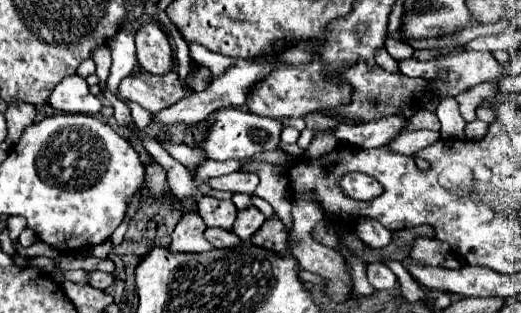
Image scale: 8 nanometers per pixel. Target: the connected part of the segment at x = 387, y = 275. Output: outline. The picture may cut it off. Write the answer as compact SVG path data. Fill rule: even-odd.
M383 262L367 264L367 280L375 290L389 290L397 284L395 274Z

